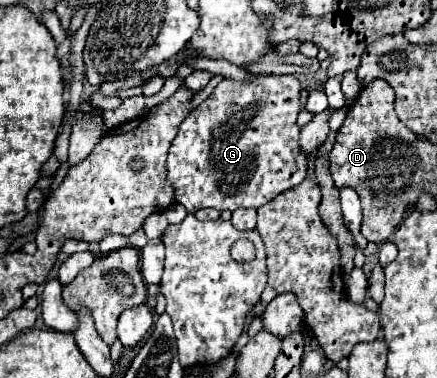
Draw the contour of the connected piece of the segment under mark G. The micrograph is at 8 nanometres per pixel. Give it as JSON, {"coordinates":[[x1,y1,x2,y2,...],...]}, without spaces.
{"coordinates":[[259,76,251,84,237,80,221,80,213,94,191,110,191,114,179,126,179,132,169,148,169,180,175,186,177,202,195,214,199,208,237,210,237,208,259,208,273,200,281,192,297,186,305,180,309,160,299,146,297,114,301,84,295,76]]}

